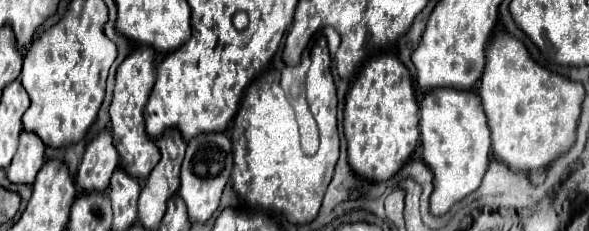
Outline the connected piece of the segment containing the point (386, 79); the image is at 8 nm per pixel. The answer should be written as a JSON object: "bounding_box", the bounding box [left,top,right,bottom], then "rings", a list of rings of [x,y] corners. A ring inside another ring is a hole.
{"bounding_box":[345,55,419,181],"rings":[[[381,55],[371,59],[357,75],[355,83],[347,93],[345,103],[345,139],[349,143],[349,165],[355,175],[367,181],[387,181],[393,177],[411,157],[419,143],[419,105],[415,101],[413,81],[407,67],[399,61],[397,55]]]}

